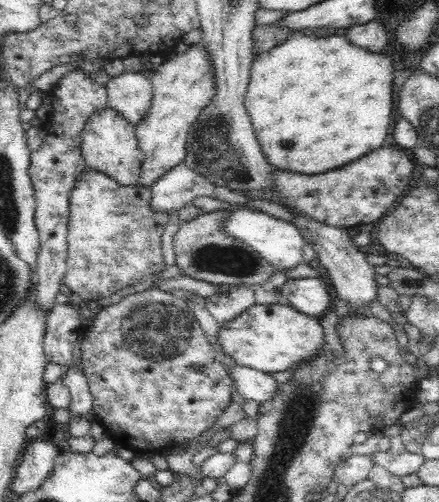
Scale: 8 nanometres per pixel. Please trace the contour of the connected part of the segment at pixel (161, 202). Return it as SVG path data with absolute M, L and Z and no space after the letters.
M185 162L177 164L174 168L171 168L166 174L163 174L156 182L154 182L152 186L149 186L149 189L150 193L152 193L152 196L150 196L150 209L152 209L152 211L156 211L156 213L168 213L168 216L174 212L178 212L189 202L194 202L193 199L197 196L211 196L212 198L216 198L218 200L230 202L230 204L234 204L234 202L239 202L240 204L243 202L255 205L257 204L256 202L250 203L249 200L246 200L246 197L244 197L242 193L234 193L234 191L229 189L227 186L214 186L212 182L208 182L207 178L202 178L200 174L192 170L191 167L189 167Z

